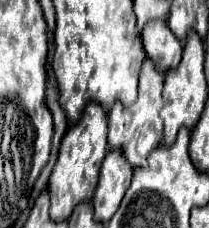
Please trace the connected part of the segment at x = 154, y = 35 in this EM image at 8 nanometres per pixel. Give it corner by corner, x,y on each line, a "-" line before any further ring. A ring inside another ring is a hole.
151,21
151,25
145,25
143,33
143,45
147,57
153,61
155,69
159,73
167,73
171,69
177,69
183,53
181,41
167,29
165,21

